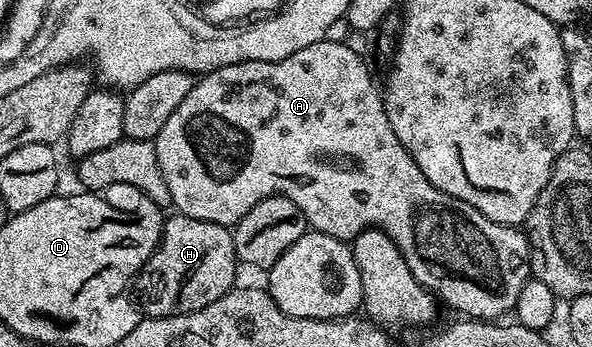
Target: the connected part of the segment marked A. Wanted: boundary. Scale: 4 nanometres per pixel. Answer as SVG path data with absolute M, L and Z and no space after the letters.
M324 40L317 44L309 44L309 48L301 48L301 52L293 52L293 56L285 56L285 60L276 62L242 62L241 64L229 64L225 68L217 68L213 72L202 75L194 83L192 90L176 110L169 120L165 121L165 126L153 139L155 151L157 152L157 164L161 164L161 176L165 176L165 184L169 184L169 196L171 206L178 213L185 216L193 216L197 220L209 220L213 224L231 228L235 223L253 208L261 200L265 200L274 194L285 196L301 208L305 216L308 227L311 230L319 230L322 234L328 234L334 238L344 240L354 240L363 230L383 230L397 244L401 256L405 256L405 264L409 264L409 272L417 276L417 280L428 292L435 295L440 303L452 306L456 310L456 315L466 316L471 320L499 320L502 314L510 315L517 304L517 296L521 296L521 288L525 288L528 278L532 277L531 272L531 244L527 241L527 235L522 229L497 224L489 220L473 204L465 204L465 200L457 200L441 188L429 184L425 172L417 168L411 153L397 140L397 132L389 124L389 116L383 107L383 96L380 87L375 87L375 82L371 79L371 74L367 71L367 66L363 63L363 58L351 46L346 46L343 42L331 42Z

